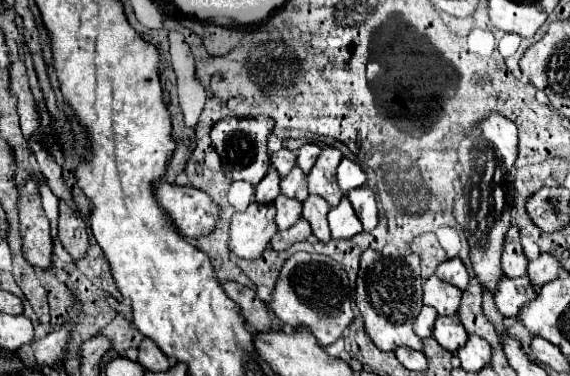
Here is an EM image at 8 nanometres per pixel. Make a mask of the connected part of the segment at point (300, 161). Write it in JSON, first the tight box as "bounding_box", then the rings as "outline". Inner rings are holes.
{"bounding_box":[297,143,321,173],"outline":[[[315,143],[303,145],[303,147],[297,151],[297,167],[299,167],[303,173],[309,173],[311,167],[315,165],[317,157],[319,157],[319,151],[321,151],[321,147],[315,145]]]}

